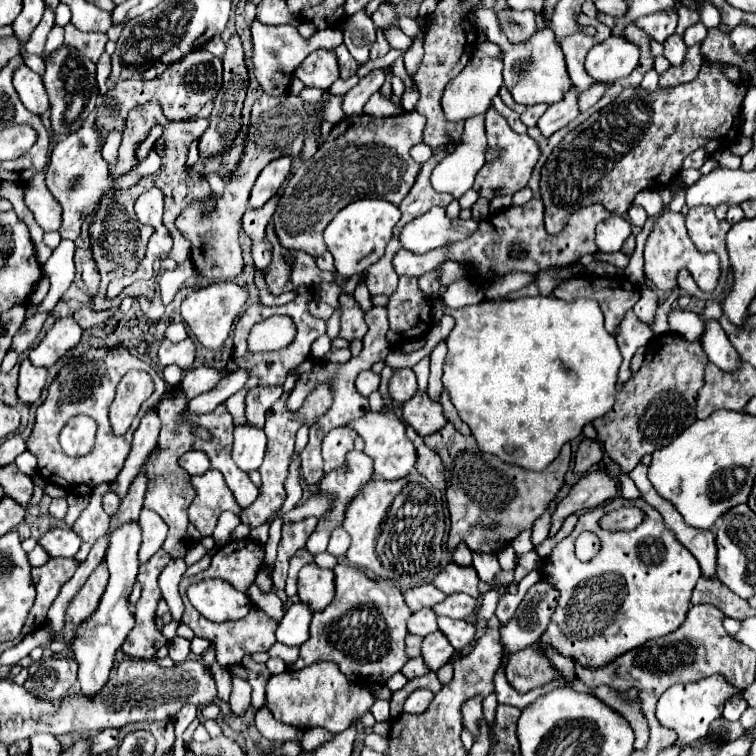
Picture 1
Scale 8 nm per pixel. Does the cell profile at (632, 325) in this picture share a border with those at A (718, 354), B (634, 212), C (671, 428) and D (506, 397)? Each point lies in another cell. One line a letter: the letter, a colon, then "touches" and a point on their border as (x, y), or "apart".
A: apart
B: apart
C: touches (649, 341)
D: touches (621, 357)

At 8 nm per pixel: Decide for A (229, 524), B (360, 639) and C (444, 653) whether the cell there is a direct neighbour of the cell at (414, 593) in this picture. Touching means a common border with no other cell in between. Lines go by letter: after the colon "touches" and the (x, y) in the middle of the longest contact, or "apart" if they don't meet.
A: apart
B: touches (406, 603)
C: apart

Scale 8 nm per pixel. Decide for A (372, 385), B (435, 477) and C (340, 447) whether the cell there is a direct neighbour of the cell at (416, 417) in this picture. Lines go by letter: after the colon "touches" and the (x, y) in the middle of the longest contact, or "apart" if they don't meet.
A: apart
B: touches (415, 431)
C: apart

